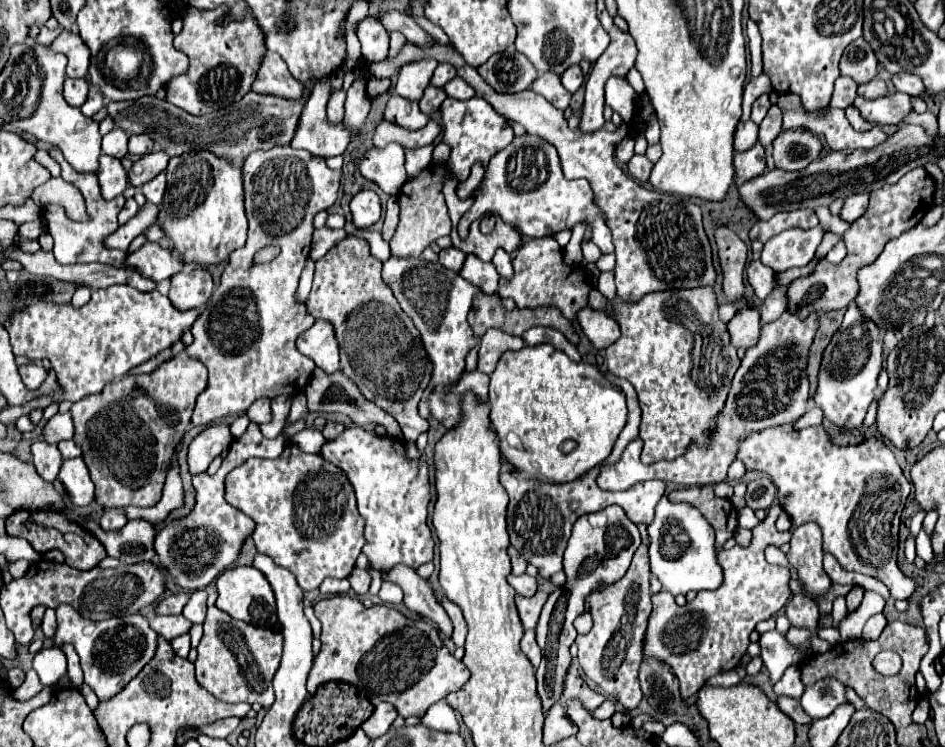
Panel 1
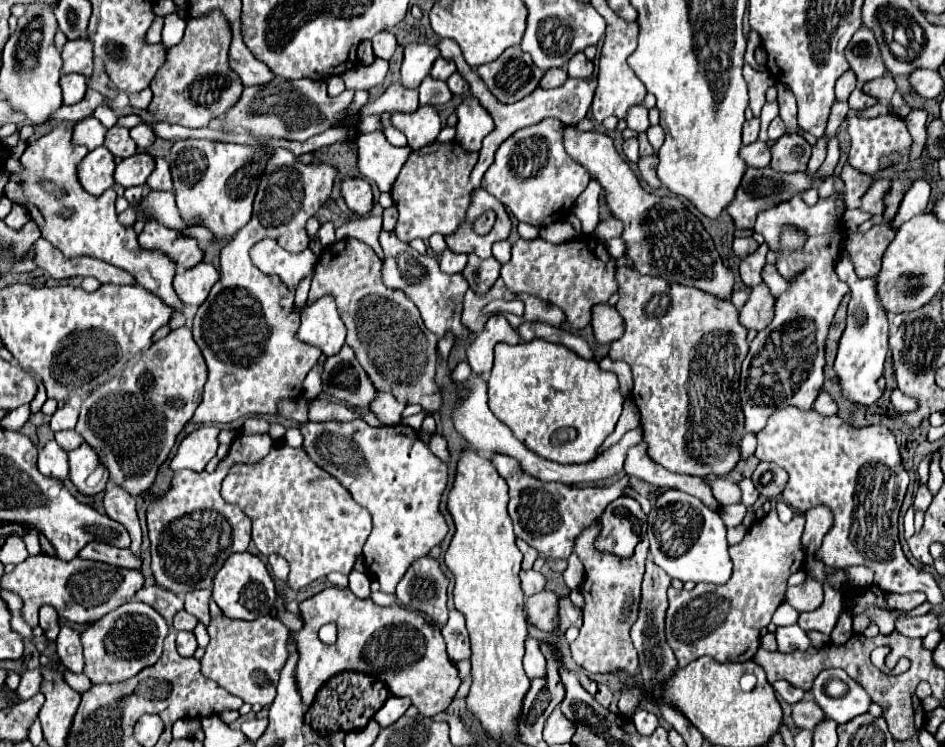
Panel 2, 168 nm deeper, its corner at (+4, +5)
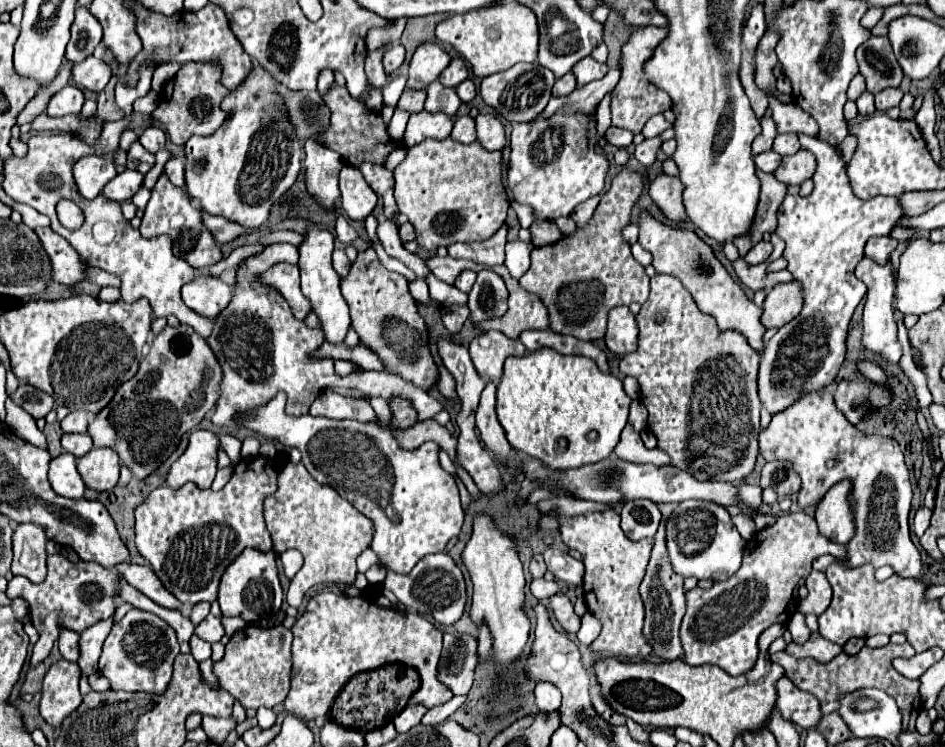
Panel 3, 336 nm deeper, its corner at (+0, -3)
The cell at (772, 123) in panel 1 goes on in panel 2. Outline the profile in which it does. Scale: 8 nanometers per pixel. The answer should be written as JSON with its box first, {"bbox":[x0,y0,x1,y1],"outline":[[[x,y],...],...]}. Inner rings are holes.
{"bbox":[768,117,786,141],"outline":[[[776,117],[776,119],[770,123],[770,127],[768,127],[768,137],[770,137],[770,141],[780,139],[784,133],[786,133],[786,125],[784,125],[784,121],[782,121],[780,117]]]}

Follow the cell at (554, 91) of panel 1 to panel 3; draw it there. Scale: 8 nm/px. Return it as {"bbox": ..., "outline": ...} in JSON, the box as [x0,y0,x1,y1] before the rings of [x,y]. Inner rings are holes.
{"bbox":[552,73,576,97],"outline":[[[566,73],[564,77],[556,79],[556,83],[554,83],[554,87],[552,87],[552,97],[566,95],[566,93],[574,91],[574,87],[576,87],[576,79],[574,79],[574,75],[572,75],[572,73]]]}

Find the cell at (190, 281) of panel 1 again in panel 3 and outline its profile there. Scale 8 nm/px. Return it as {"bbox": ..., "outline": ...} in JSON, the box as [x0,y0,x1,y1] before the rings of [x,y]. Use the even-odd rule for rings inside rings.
{"bbox":[182,275,232,317],"outline":[[[200,275],[182,287],[182,301],[202,317],[216,317],[232,297],[232,287],[212,275]]]}

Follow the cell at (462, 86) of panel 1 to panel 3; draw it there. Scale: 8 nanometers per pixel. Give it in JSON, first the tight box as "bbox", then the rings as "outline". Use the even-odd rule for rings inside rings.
{"bbox":[456,79,476,103],"outline":[[[466,79],[466,81],[462,81],[462,83],[456,87],[456,93],[458,93],[458,97],[460,97],[464,103],[468,103],[468,101],[474,99],[476,87],[474,87],[474,83],[472,83],[470,79]]]}

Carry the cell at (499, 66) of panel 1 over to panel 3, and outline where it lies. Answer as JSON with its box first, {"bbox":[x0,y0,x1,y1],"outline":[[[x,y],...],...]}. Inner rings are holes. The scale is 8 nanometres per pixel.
{"bbox":[480,63,554,123],"outline":[[[518,63],[510,67],[508,71],[494,73],[486,79],[482,79],[480,95],[486,105],[494,107],[506,121],[510,123],[522,123],[532,121],[548,103],[550,91],[554,85],[554,73],[550,69],[538,65],[538,63]]]}

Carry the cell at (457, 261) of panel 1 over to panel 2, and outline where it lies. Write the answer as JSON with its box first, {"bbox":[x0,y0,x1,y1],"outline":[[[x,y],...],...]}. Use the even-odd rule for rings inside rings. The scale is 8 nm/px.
{"bbox":[440,249,468,273],"outline":[[[446,249],[442,255],[440,255],[440,269],[444,273],[462,273],[462,269],[466,267],[466,261],[468,257],[466,255],[460,255],[460,253],[452,253],[450,249]]]}

